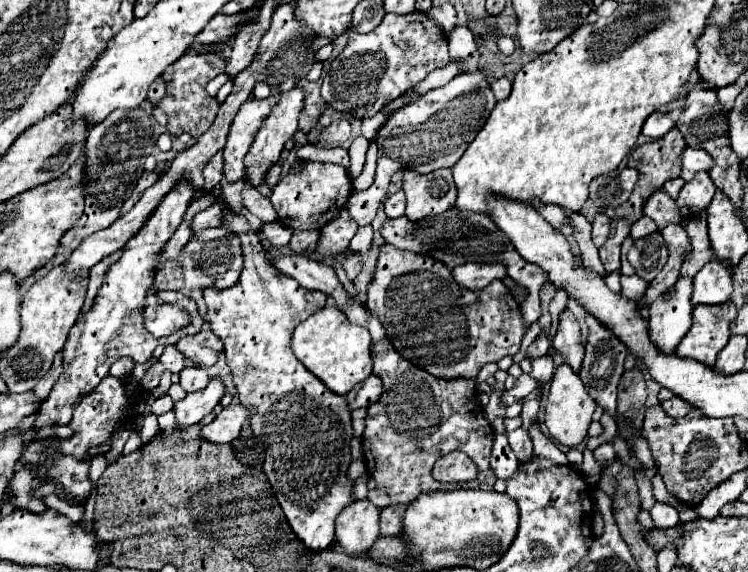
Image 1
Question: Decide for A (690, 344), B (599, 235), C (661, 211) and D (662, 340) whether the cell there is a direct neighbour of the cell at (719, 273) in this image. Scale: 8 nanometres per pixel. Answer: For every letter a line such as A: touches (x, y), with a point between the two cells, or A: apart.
A: touches (713, 304)
B: apart
C: apart
D: touches (691, 294)

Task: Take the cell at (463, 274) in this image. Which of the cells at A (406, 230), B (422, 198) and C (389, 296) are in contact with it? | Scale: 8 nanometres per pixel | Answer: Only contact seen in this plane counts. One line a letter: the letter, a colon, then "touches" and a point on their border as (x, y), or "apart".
A: touches (482, 263)
B: apart
C: touches (472, 289)

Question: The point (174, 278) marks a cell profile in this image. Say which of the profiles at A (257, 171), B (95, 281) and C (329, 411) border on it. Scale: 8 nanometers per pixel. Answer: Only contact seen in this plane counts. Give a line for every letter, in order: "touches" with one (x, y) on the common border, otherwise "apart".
A: apart
B: apart
C: touches (240, 250)

